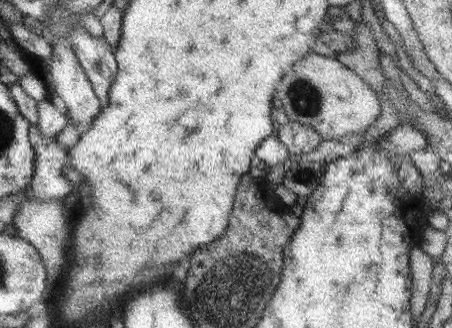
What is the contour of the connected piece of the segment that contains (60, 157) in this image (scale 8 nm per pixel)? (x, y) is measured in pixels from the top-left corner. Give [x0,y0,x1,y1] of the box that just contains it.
[29,126,72,200]

